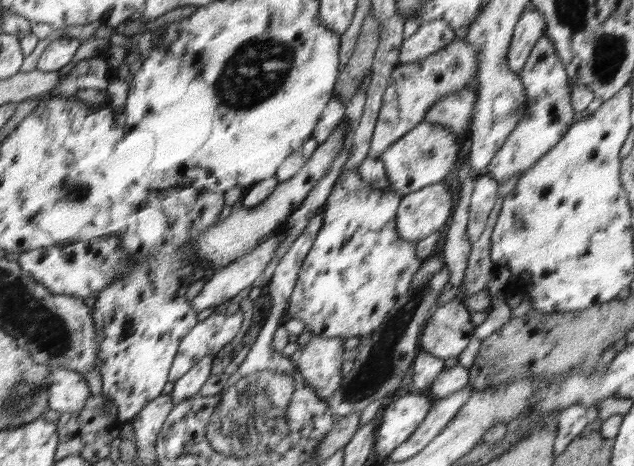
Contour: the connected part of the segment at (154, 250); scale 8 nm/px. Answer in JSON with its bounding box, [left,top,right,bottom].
[93,185,221,423]

